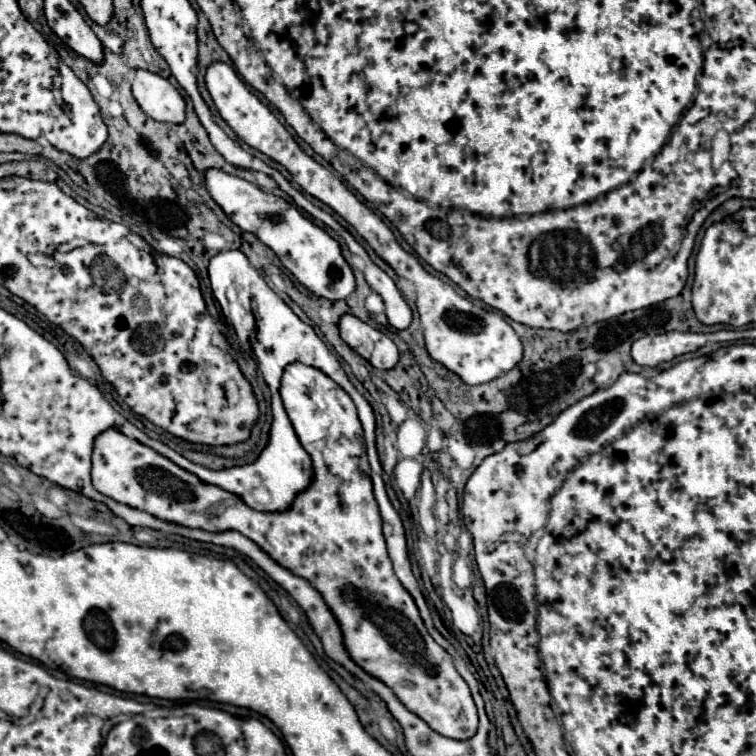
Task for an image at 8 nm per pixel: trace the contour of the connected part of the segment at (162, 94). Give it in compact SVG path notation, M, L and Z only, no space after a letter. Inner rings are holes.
M137 68L131 90L141 110L153 120L175 124L185 120L185 102L163 76Z

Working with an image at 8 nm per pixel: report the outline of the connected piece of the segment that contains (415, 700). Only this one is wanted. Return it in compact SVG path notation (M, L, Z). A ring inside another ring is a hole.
M301 362L289 364L285 368L285 374L281 378L281 398L297 436L301 436L301 446L313 460L311 484L303 492L299 492L291 508L283 512L257 512L249 508L237 494L231 494L213 484L205 484L195 474L179 468L169 458L133 438L127 438L115 428L101 432L95 440L91 470L93 486L103 496L143 510L165 522L187 528L201 528L207 532L241 532L263 552L267 552L271 560L275 560L295 576L311 582L311 586L323 596L325 604L333 612L343 634L343 646L357 666L361 666L369 676L387 684L399 698L399 702L409 712L427 722L431 730L455 740L471 738L477 732L477 708L473 704L469 686L455 670L453 658L429 636L411 594L395 576L391 560L387 556L387 546L381 532L381 516L369 478L363 428L357 418L353 400L321 370L305 366Z

